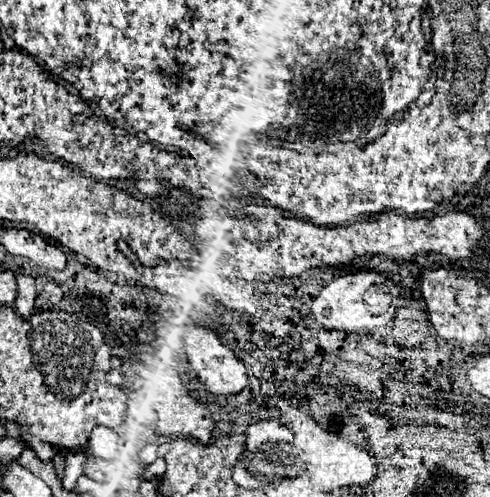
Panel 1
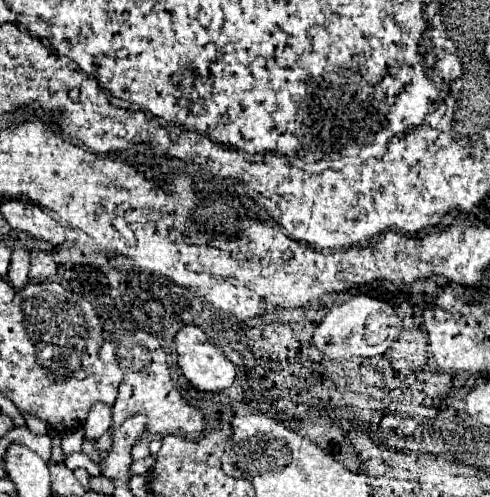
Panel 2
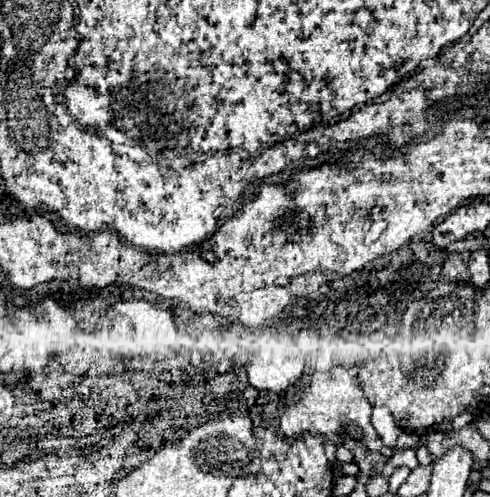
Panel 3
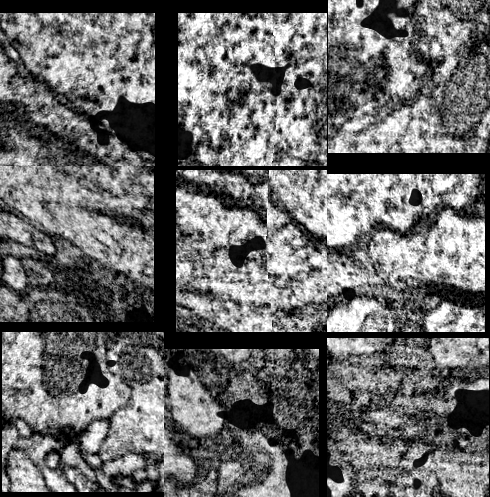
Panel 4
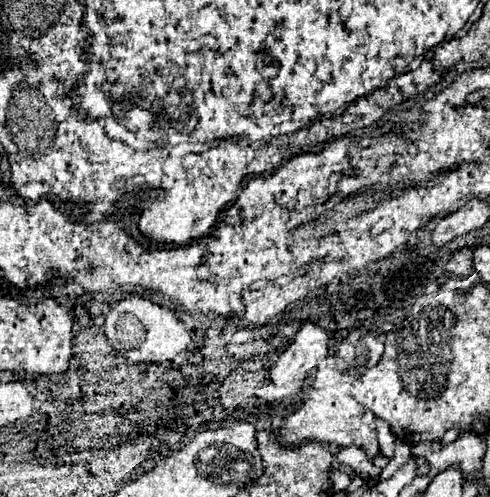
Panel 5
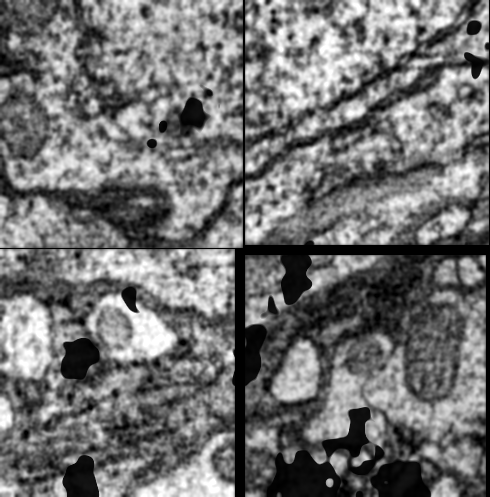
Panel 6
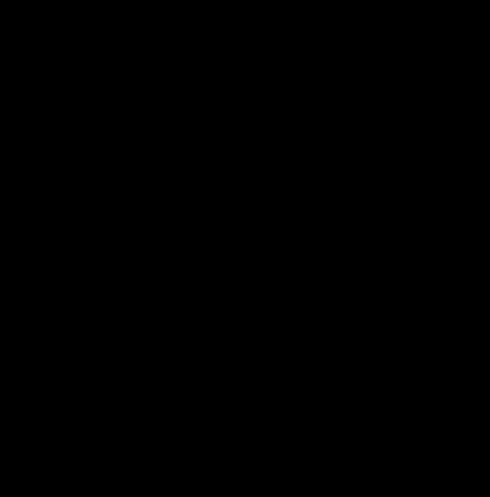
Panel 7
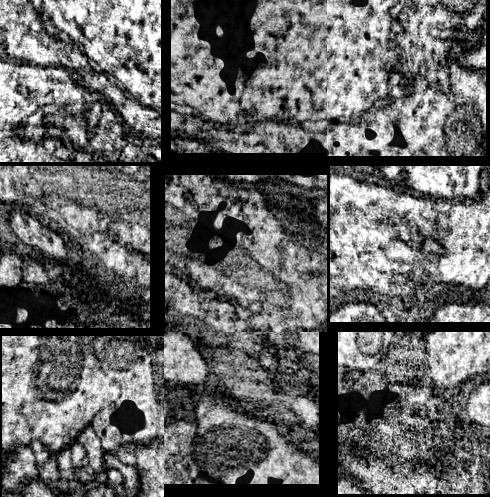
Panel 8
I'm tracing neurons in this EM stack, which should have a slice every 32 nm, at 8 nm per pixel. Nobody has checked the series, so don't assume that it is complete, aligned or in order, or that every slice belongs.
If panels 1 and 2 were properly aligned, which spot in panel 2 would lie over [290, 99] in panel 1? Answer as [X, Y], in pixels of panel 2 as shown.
[294, 116]

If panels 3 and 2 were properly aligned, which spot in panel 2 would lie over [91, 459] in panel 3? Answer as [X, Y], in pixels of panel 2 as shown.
[390, 460]

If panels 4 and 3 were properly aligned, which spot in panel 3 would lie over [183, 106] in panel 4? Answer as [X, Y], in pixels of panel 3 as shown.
[327, 69]

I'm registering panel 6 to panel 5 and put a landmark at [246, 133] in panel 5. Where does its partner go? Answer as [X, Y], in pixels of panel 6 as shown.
[236, 137]

